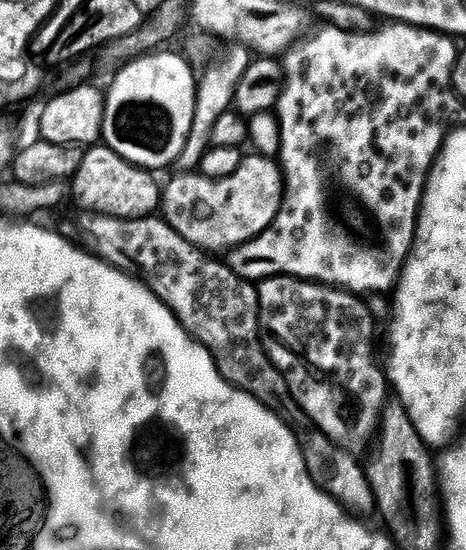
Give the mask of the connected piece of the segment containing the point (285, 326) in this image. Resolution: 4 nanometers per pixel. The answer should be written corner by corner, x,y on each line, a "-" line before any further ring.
269,276
267,280
263,281
259,285
258,291
260,293
260,326
263,329
265,326
270,326
270,330
274,330
274,334
278,334
278,338
284,338
285,349
289,346
294,346
294,354
303,354
303,352
308,352
308,362
314,366
312,372
316,368
320,368
322,372
334,372
338,368
342,368
344,376
342,378
350,378
352,376
360,376
360,380
364,380
364,376
376,376
377,370
381,368
378,360
372,357
372,312
363,304
361,297
359,295
345,292
342,288
333,288
327,284
318,284
310,280
300,280
296,276

